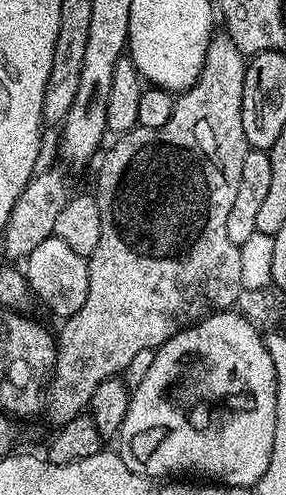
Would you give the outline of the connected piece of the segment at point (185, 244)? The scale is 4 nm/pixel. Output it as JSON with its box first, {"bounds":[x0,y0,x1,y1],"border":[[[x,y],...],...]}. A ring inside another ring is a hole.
{"bounds":[47,35,250,427],"border":[[[228,35],[214,36],[209,45],[209,54],[205,57],[205,68],[197,79],[197,84],[184,90],[174,100],[171,119],[163,127],[154,129],[136,128],[130,133],[122,133],[109,150],[104,150],[100,158],[101,170],[97,173],[97,189],[95,196],[99,203],[99,219],[103,219],[103,231],[99,231],[99,247],[88,257],[89,286],[87,287],[87,303],[75,311],[75,315],[64,318],[61,334],[56,334],[57,357],[52,374],[47,381],[47,405],[49,401],[49,417],[54,426],[60,427],[66,421],[78,416],[88,406],[91,395],[109,377],[124,374],[124,369],[136,359],[140,353],[160,349],[161,344],[171,340],[182,329],[194,324],[198,319],[204,319],[218,311],[229,311],[234,308],[237,296],[243,293],[240,277],[239,246],[227,239],[227,214],[235,203],[235,194],[239,187],[239,178],[243,171],[243,159],[249,154],[250,147],[243,135],[243,79],[245,78],[246,54],[235,47]]]}

